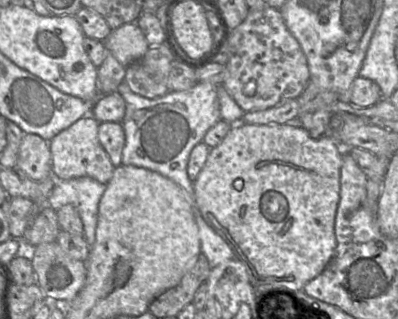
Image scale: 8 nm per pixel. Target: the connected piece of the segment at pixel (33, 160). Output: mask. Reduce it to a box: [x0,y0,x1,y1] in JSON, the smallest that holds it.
[16,134,52,181]

